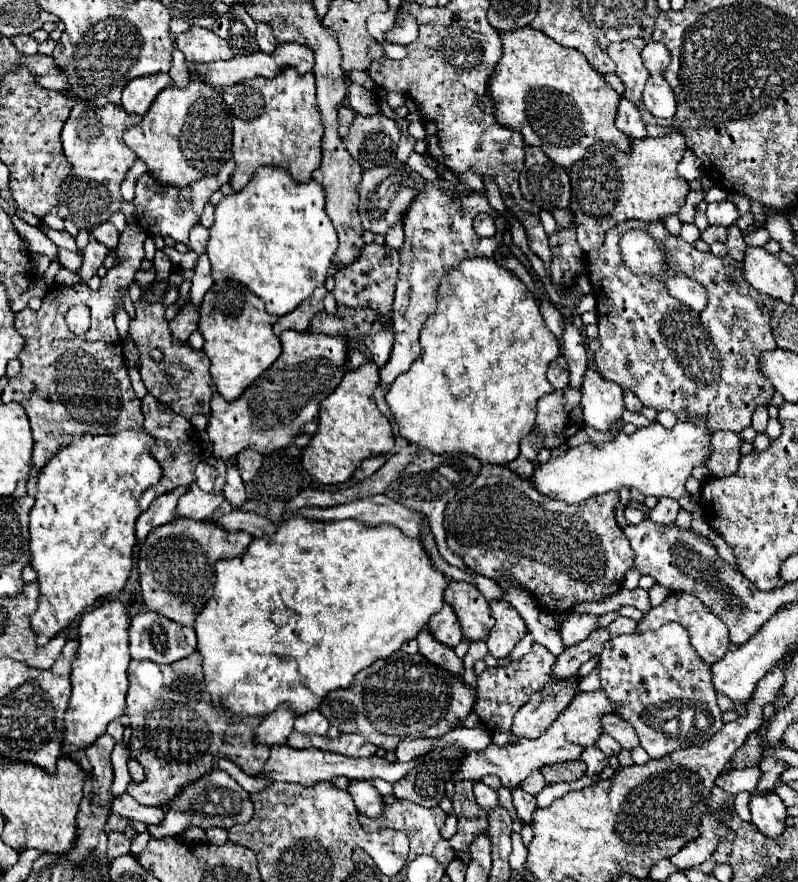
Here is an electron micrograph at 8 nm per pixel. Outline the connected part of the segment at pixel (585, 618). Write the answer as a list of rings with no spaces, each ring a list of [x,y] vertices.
[[[567,613],[565,621],[559,627],[563,644],[571,646],[583,641],[583,639],[587,639],[587,635],[591,631],[595,631],[595,623],[597,623],[597,617],[591,617],[591,615],[569,615]]]

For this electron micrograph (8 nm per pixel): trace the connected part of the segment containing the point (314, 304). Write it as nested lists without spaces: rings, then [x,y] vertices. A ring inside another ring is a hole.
[[[321,285],[315,289],[315,293],[311,295],[311,299],[307,299],[305,303],[301,303],[295,311],[279,317],[279,321],[273,325],[275,333],[279,335],[285,329],[295,329],[295,331],[305,331],[311,323],[311,319],[323,311],[323,299],[327,295],[327,289]]]

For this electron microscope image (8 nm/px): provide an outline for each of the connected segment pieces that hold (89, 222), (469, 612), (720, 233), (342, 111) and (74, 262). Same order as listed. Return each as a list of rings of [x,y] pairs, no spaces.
[[[75,99],[75,105],[71,109],[69,119],[65,121],[65,127],[61,131],[61,143],[63,143],[63,153],[67,157],[67,161],[73,165],[71,175],[67,177],[67,183],[63,185],[63,191],[59,191],[59,217],[61,219],[71,219],[79,229],[87,229],[91,231],[91,227],[101,225],[103,221],[107,221],[115,211],[121,209],[123,197],[119,191],[119,185],[123,183],[129,167],[135,163],[137,155],[123,143],[121,135],[127,127],[141,123],[141,115],[133,115],[127,113],[121,105],[115,103],[107,103],[105,107],[97,107],[91,101],[85,99]]]
[[[451,581],[445,589],[445,601],[455,609],[467,639],[487,639],[495,619],[489,609],[489,601],[473,583]]]
[[[709,227],[701,233],[701,239],[707,241],[707,243],[715,243],[715,241],[721,241],[725,243],[727,241],[727,227]]]
[[[339,107],[339,135],[343,139],[349,135],[353,119],[355,119],[355,113],[349,107]]]
[[[59,249],[59,255],[57,255],[59,263],[71,271],[77,271],[79,269],[79,263],[81,263],[81,253],[79,251],[67,251],[67,249]]]

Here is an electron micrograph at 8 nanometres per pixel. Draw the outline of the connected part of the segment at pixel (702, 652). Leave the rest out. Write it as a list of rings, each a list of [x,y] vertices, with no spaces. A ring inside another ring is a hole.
[[[671,593],[659,607],[653,607],[645,615],[645,619],[637,625],[637,631],[659,629],[663,623],[669,623],[669,621],[677,621],[677,623],[681,623],[687,629],[687,633],[691,637],[691,645],[695,647],[695,651],[699,653],[699,657],[705,659],[709,665],[713,665],[715,661],[719,661],[727,653],[727,645],[729,645],[727,627],[697,597],[683,595],[683,593]]]

